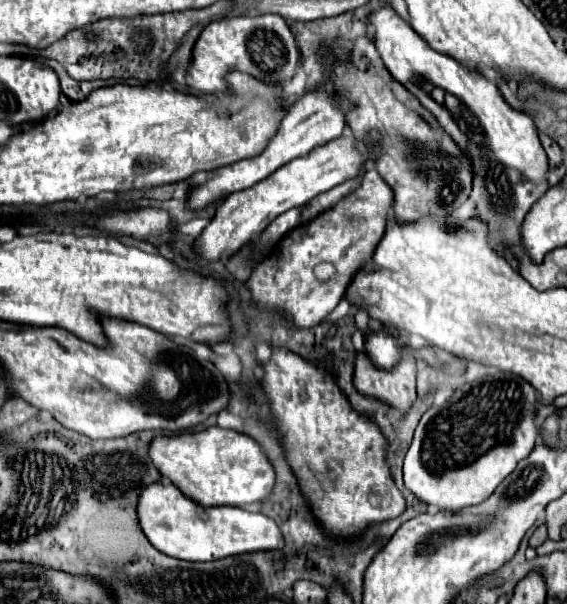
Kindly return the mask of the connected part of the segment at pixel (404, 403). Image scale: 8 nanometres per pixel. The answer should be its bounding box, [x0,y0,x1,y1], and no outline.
[354,353,416,415]

